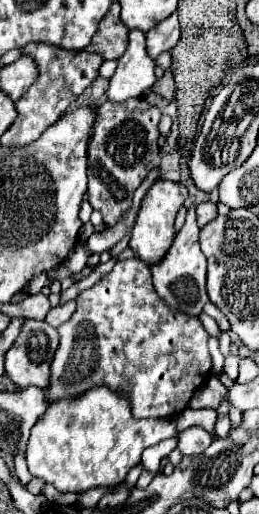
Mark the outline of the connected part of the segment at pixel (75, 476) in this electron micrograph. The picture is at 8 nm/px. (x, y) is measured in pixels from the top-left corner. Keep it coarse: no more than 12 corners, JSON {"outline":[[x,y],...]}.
{"outline":[[108,387],[48,405],[26,459],[58,491],[116,487],[174,419]]}

